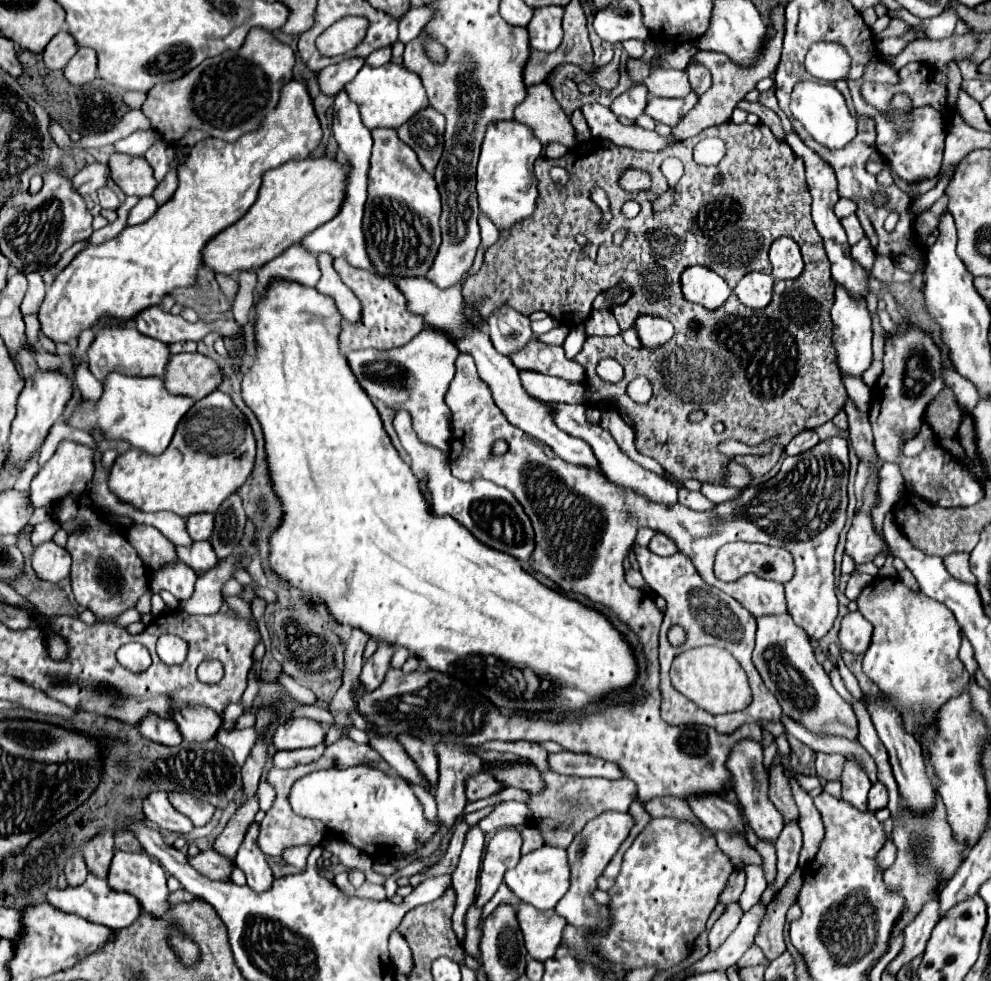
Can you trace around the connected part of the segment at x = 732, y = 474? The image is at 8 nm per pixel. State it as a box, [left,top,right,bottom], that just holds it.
[722,460,752,488]

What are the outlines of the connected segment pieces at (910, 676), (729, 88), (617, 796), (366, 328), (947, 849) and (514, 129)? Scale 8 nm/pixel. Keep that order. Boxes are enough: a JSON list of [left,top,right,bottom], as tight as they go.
[[858,578,968,720],[672,8,784,140],[528,772,636,848],[334,258,424,352],[884,808,964,936],[478,120,542,230]]

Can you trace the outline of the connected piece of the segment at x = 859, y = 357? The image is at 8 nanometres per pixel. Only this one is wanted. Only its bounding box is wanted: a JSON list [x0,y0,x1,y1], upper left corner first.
[832,286,872,376]

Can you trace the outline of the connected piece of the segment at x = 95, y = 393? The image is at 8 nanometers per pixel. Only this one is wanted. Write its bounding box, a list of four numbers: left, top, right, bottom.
[74,360,102,402]

